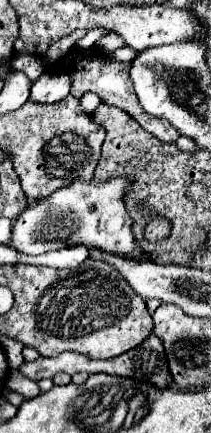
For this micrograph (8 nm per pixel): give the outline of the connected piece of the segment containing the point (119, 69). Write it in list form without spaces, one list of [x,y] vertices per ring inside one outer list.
[[[91,48],[91,50],[71,50],[61,62],[59,62],[59,68],[63,70],[71,70],[73,74],[73,86],[71,86],[71,94],[75,98],[81,98],[83,92],[95,92],[103,102],[111,104],[111,106],[119,106],[123,108],[127,114],[131,114],[149,134],[155,134],[161,142],[177,142],[179,138],[179,132],[163,118],[155,118],[151,114],[147,114],[143,110],[143,106],[139,106],[139,98],[135,98],[135,92],[133,92],[133,86],[131,86],[131,80],[129,80],[129,62],[105,62],[105,56],[97,50],[97,48]]]

